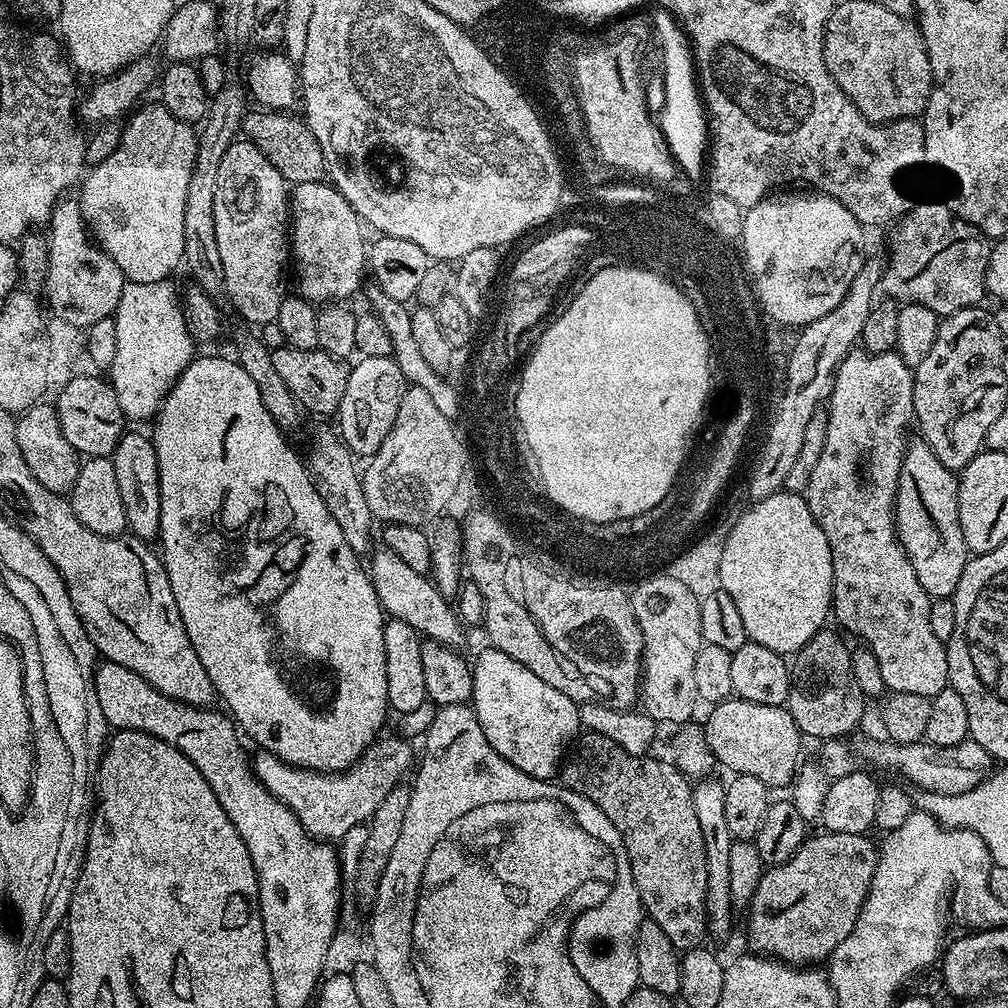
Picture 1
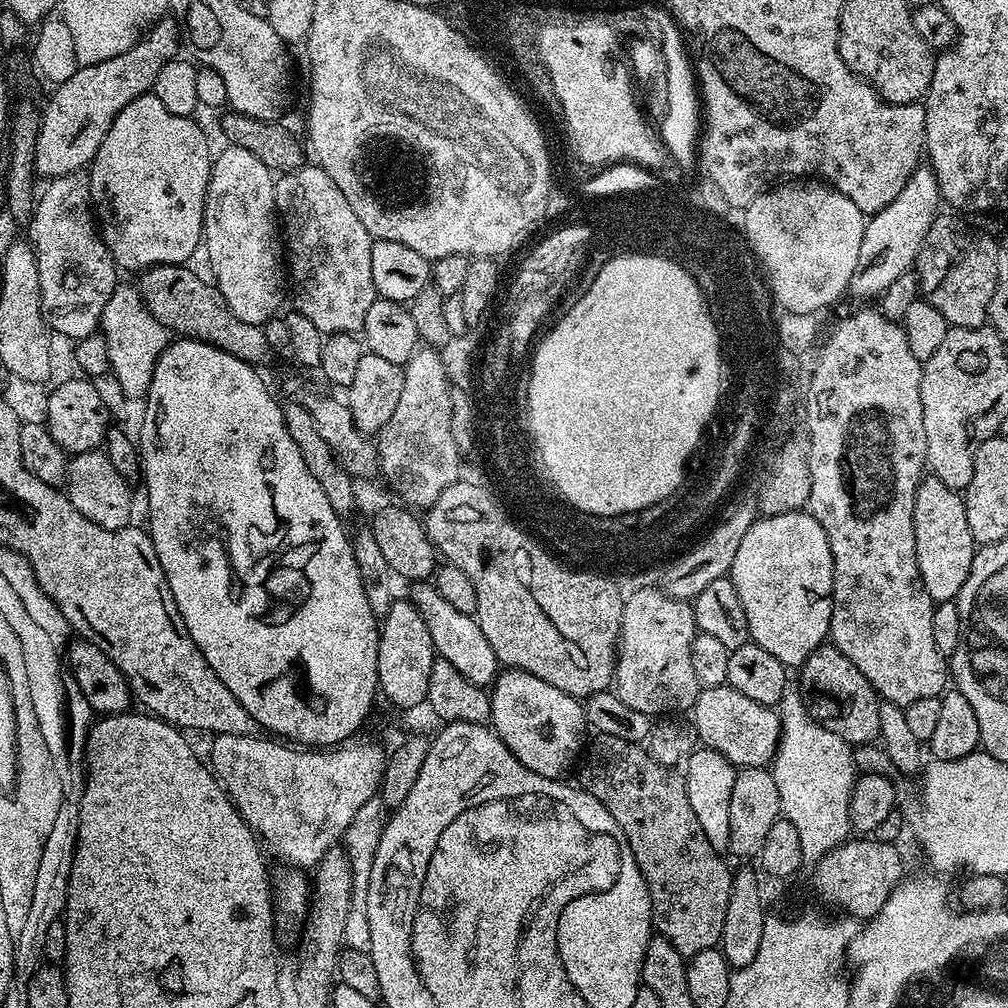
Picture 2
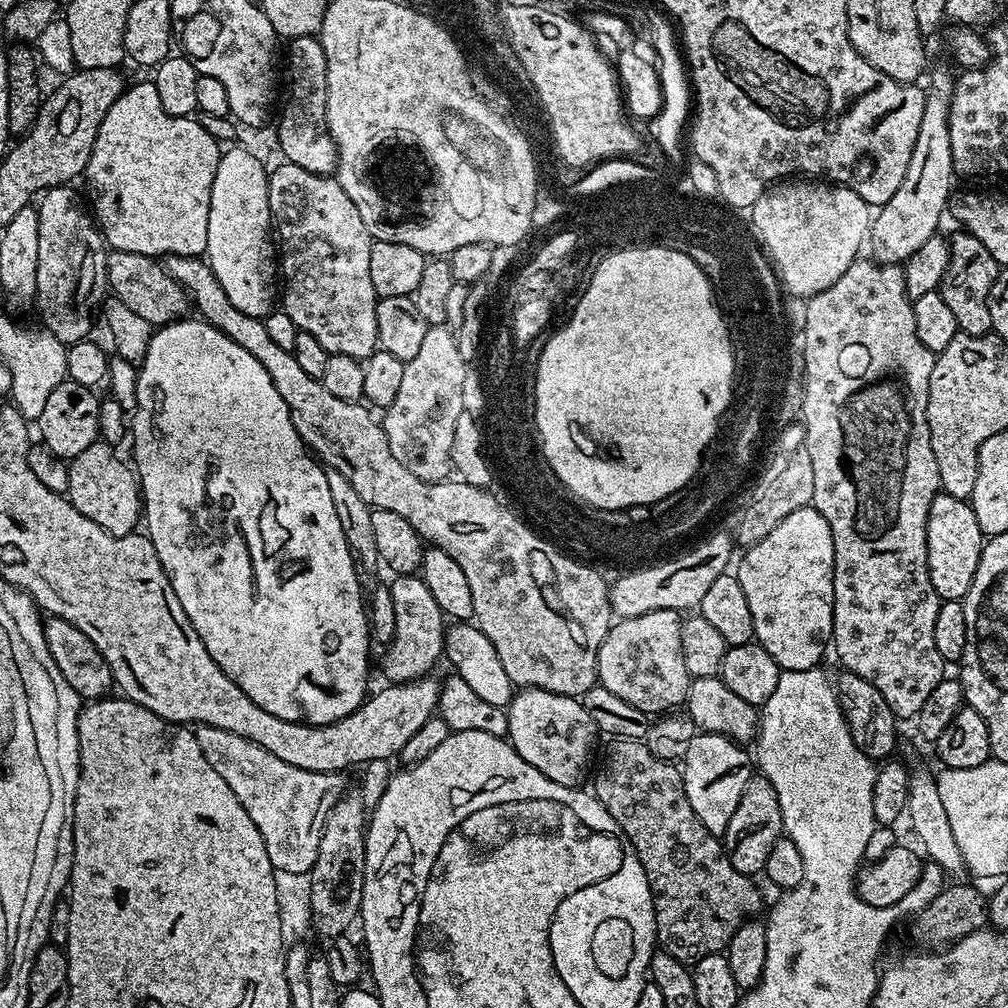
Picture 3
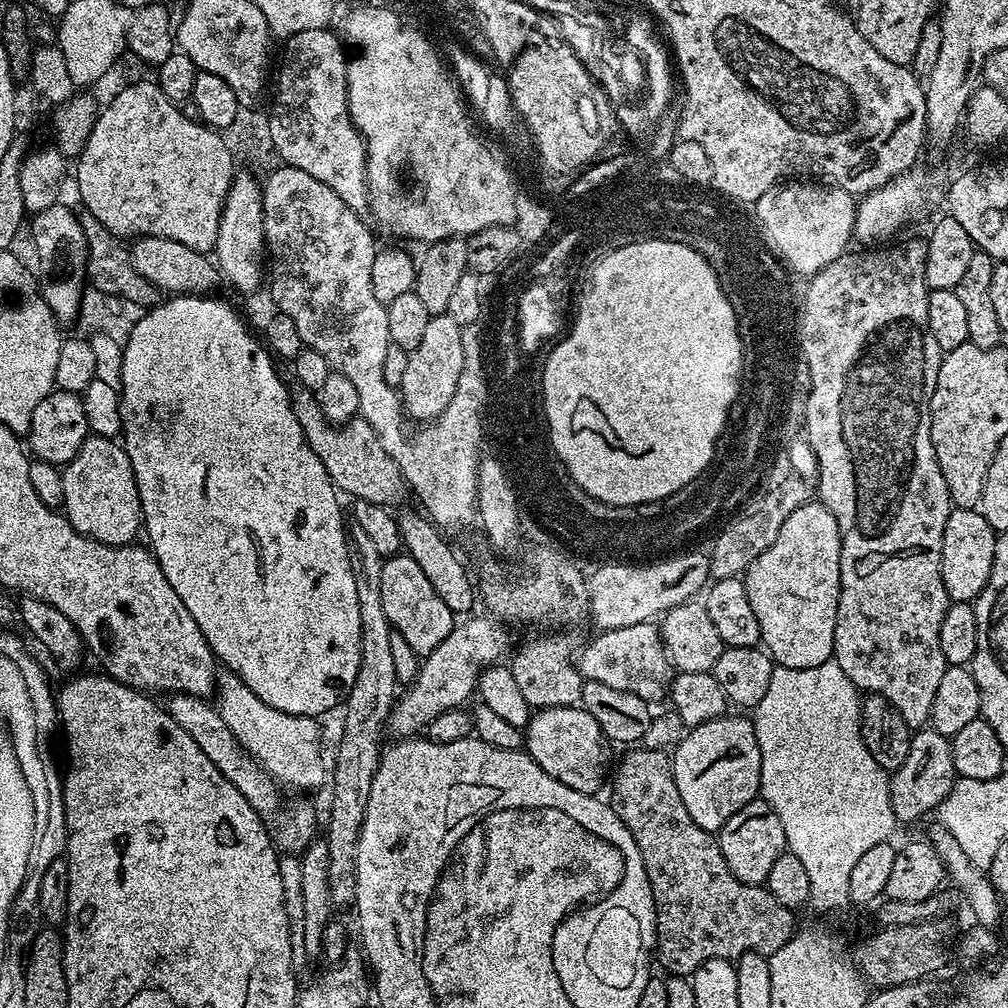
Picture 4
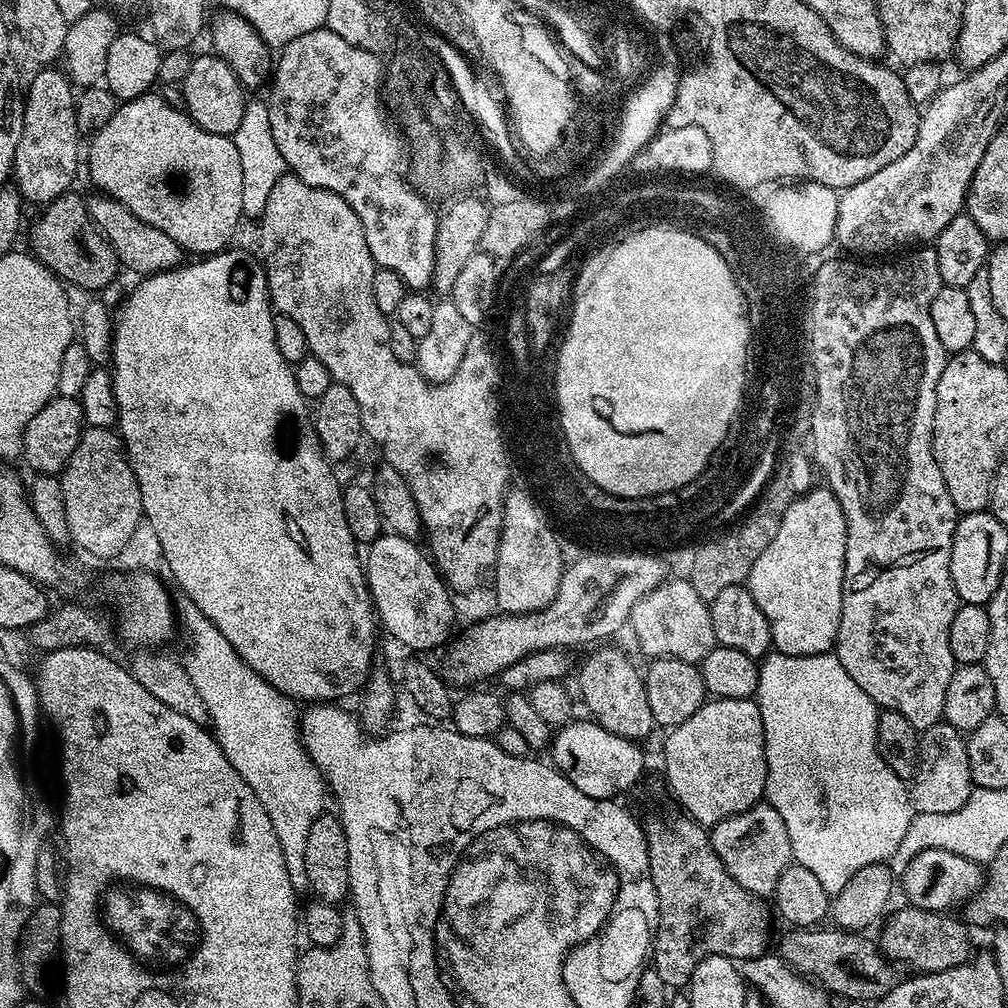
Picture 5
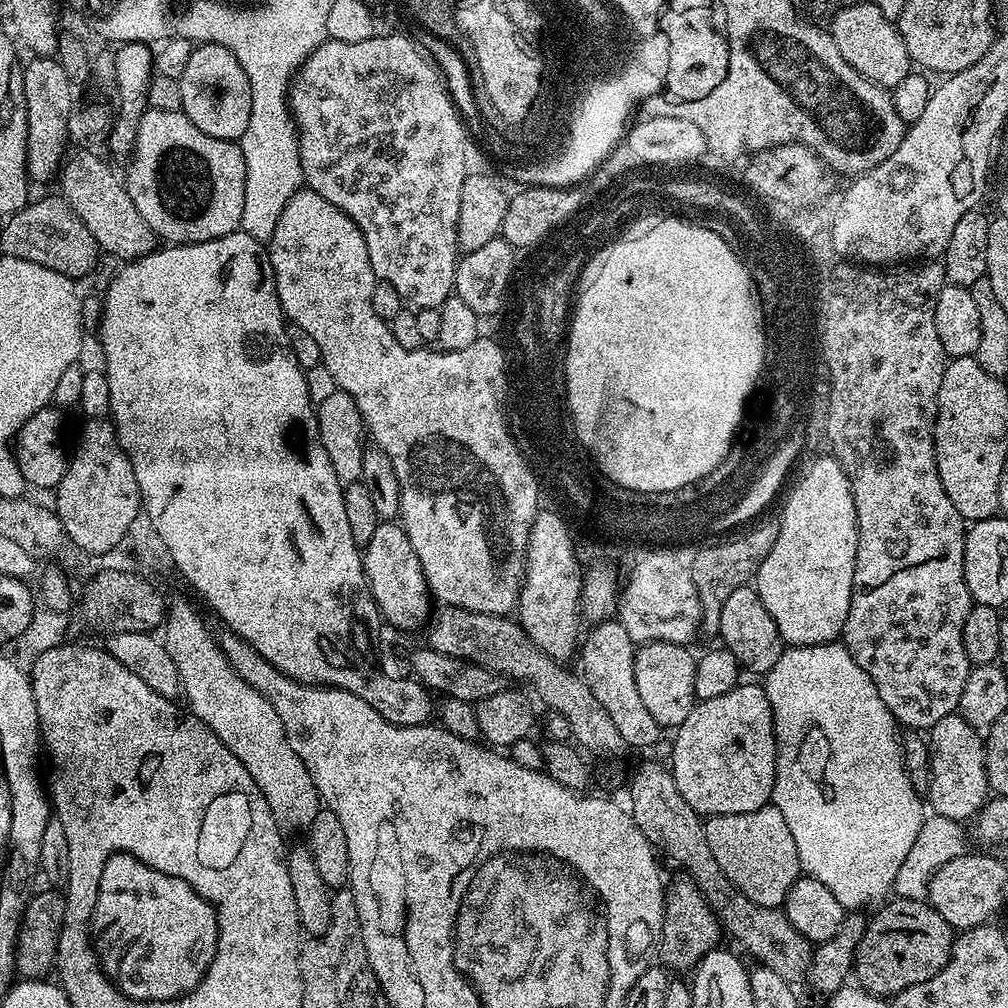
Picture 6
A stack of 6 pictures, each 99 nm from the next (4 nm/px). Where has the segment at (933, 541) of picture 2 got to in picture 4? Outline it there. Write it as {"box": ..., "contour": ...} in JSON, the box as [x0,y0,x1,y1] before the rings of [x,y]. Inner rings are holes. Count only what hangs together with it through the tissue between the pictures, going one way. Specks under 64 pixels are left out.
{"box":[942,507,998,602],"contour":[[[953,507],[950,518],[946,518],[946,530],[942,534],[942,582],[946,586],[946,594],[949,601],[952,602],[972,602],[975,601],[976,596],[986,586],[986,582],[990,578],[992,573],[992,567],[994,566],[994,550],[996,549],[996,537],[998,533],[990,526],[990,522],[986,522],[986,518],[976,508],[958,508]]]}

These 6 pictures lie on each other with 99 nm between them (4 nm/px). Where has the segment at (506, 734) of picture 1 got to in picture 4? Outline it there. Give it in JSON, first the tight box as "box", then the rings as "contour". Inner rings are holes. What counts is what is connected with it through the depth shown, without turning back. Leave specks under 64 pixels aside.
{"box":[522,706,608,793],"contour":[[[582,706],[571,708],[541,708],[533,711],[528,717],[528,727],[522,736],[526,751],[550,778],[558,778],[558,782],[566,782],[570,790],[599,793],[599,788],[606,784],[604,767],[608,764],[608,756],[604,753],[606,737],[604,731],[590,718],[590,714]]]}

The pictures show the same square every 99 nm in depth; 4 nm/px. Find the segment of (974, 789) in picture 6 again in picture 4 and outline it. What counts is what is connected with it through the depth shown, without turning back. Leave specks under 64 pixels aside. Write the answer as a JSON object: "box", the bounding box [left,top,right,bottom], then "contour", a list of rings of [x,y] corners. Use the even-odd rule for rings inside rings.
{"box":[890,726,957,825],"contour":[[[930,726],[913,731],[906,762],[902,762],[902,766],[898,766],[898,770],[890,776],[890,802],[897,821],[901,825],[912,824],[922,819],[927,812],[935,813],[957,779],[951,739],[938,734]]]}

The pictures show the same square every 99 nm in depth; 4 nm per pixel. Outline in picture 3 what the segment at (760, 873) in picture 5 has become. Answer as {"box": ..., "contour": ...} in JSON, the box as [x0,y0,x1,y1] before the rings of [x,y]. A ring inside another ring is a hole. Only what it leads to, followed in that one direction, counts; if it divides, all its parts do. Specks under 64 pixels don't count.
{"box":[722,775,783,877],"contour":[[[753,775],[752,780],[746,782],[746,790],[742,790],[742,799],[738,801],[738,810],[734,810],[730,826],[726,826],[722,837],[724,852],[730,858],[730,866],[734,866],[734,870],[744,876],[755,877],[763,873],[766,858],[770,858],[774,842],[782,839],[783,831],[782,810],[778,806],[778,794],[774,794],[774,786],[770,786],[764,775]]]}

